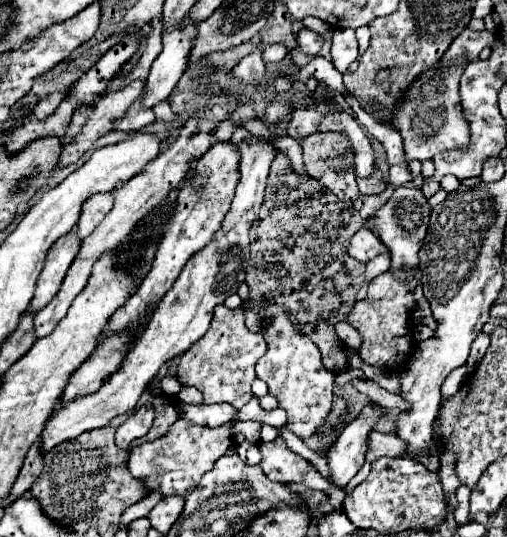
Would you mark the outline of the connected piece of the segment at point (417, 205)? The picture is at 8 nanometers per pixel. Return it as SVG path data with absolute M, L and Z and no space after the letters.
M401 186L393 192L393 196L387 200L387 204L383 204L375 214L371 214L367 218L367 224L373 226L375 234L389 248L389 252L391 252L391 270L399 278L409 276L409 270L401 270L401 268L413 268L413 266L419 264L417 252L421 248L421 240L427 234L429 214L431 214L431 210L427 206L427 200L425 200L423 192L419 188Z

